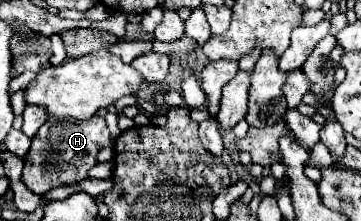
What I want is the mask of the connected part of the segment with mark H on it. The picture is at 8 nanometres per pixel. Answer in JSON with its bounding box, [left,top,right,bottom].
[21,115,111,195]

